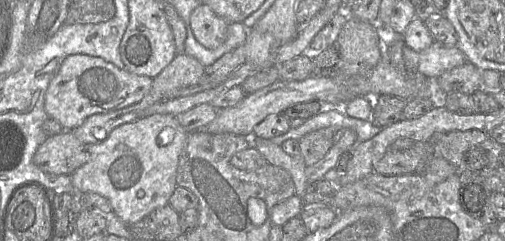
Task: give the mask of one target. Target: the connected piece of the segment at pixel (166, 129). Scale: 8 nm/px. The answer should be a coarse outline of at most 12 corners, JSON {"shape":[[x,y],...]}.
{"shape":[[177,115],[120,125],[70,175],[132,225],[169,204],[189,133]]}

